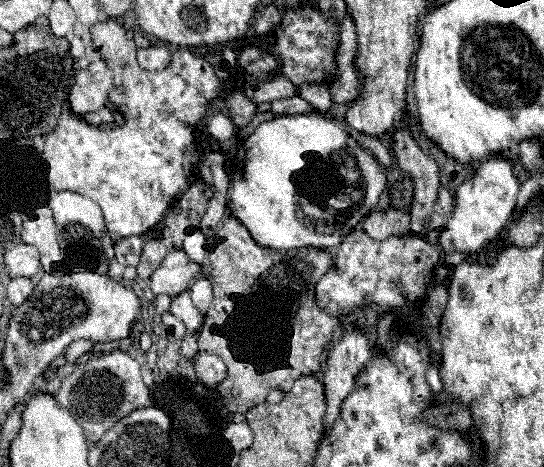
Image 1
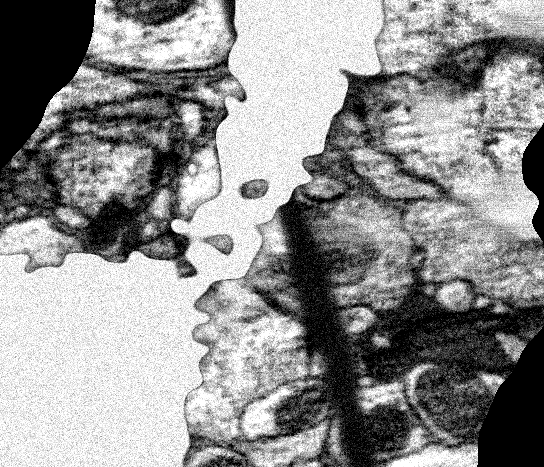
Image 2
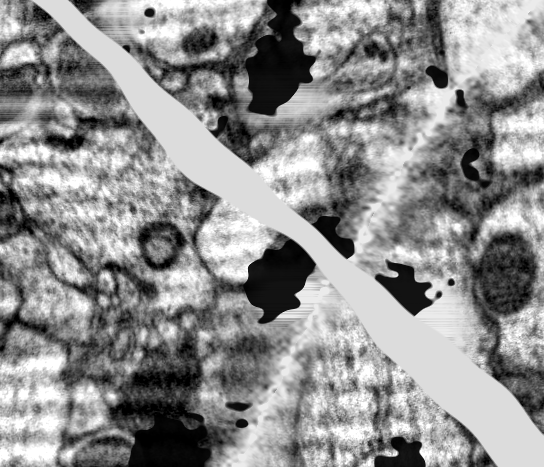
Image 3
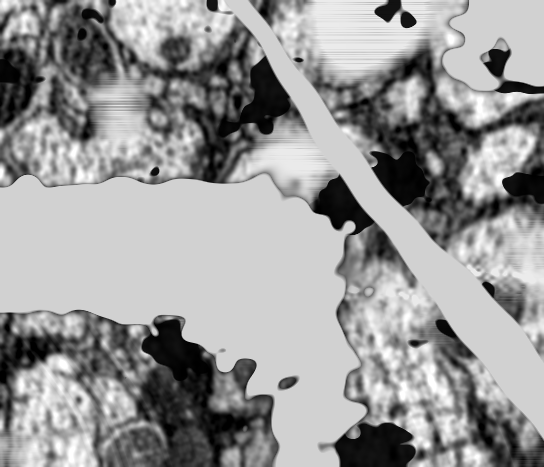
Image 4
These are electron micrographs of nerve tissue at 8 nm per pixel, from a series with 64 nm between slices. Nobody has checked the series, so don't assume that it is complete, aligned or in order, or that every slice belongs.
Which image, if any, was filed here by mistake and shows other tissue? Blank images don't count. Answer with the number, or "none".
none

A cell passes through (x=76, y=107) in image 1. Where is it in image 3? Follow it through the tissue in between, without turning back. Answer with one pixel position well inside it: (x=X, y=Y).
(x=63, y=112)

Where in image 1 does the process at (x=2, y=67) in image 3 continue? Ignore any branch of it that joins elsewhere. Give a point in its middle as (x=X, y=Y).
(x=62, y=17)

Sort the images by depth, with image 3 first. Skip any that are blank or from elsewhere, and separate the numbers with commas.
3, 4, 2, 1

